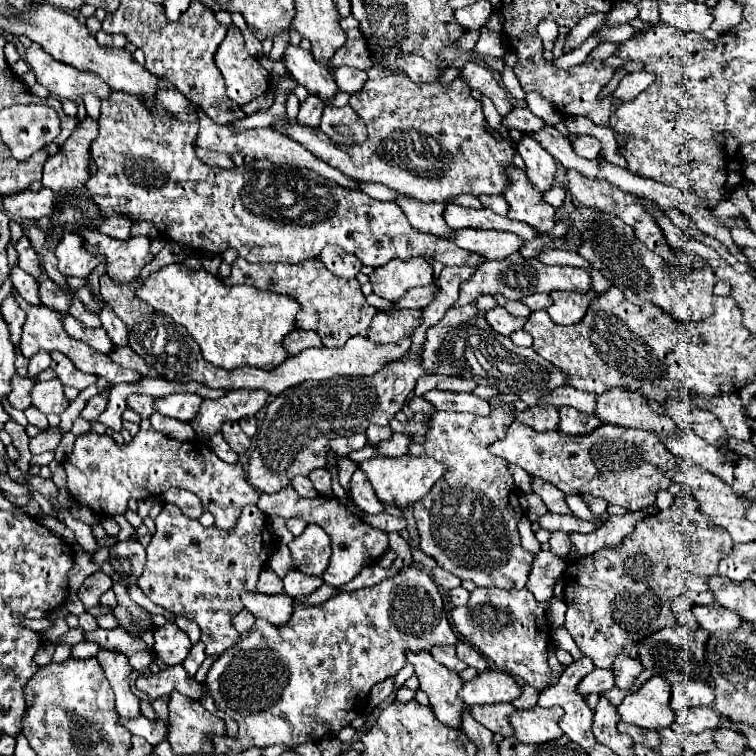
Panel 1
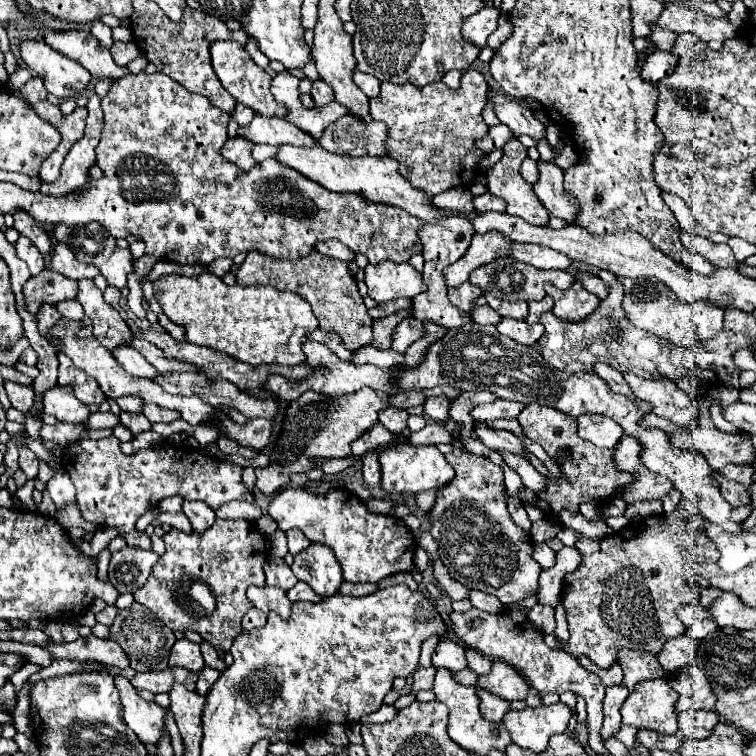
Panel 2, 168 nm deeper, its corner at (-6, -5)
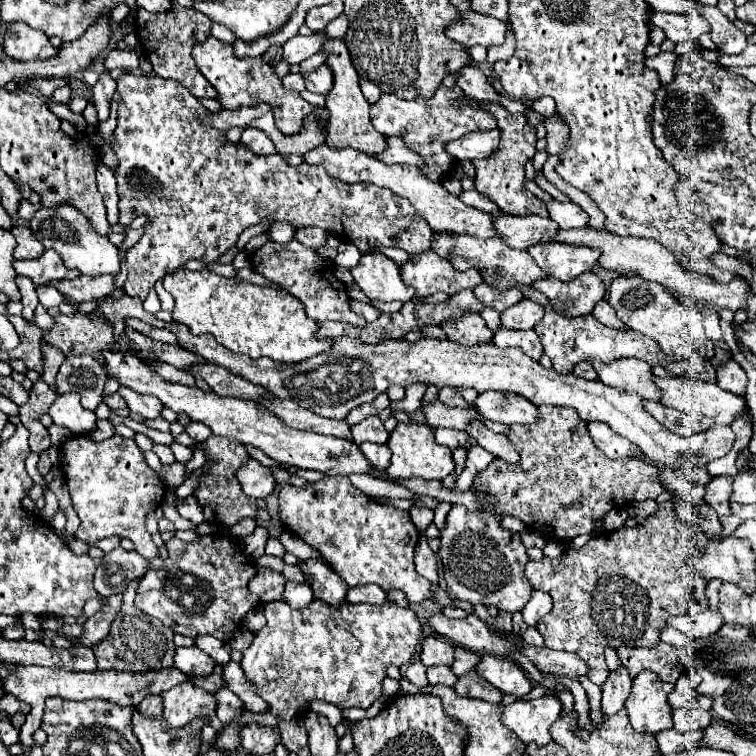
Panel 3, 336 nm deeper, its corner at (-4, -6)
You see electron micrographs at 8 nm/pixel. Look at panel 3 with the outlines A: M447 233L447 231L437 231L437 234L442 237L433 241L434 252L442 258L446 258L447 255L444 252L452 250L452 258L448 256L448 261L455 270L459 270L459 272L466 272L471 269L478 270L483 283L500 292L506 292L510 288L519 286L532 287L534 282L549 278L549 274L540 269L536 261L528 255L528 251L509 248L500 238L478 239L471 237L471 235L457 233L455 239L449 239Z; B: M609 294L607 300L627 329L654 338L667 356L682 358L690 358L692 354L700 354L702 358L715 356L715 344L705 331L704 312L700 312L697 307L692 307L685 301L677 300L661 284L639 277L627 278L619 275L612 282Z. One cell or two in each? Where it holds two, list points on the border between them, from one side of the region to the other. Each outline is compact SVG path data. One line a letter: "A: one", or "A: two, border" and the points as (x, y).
A: one
B: one

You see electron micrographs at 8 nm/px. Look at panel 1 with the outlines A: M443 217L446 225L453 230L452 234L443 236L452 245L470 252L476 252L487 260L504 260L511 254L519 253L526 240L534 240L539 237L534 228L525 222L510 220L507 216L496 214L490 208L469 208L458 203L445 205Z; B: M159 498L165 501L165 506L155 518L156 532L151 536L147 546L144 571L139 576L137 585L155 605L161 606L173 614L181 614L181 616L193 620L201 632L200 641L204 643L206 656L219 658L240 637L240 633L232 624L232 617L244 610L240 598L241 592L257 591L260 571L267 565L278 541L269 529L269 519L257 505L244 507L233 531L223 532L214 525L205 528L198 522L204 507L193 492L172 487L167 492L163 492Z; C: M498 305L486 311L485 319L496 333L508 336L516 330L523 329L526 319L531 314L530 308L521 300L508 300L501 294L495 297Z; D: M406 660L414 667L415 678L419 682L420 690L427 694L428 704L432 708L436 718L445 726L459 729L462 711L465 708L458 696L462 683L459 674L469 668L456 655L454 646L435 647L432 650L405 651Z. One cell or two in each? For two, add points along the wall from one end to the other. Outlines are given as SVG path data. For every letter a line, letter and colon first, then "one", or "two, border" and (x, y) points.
A: two, border (453, 230), (473, 227), (481, 230), (509, 231), (525, 240)
B: two, border (165, 503), (173, 503), (190, 517), (197, 519)
C: two, border (498, 305), (501, 305), (513, 315), (521, 316), (525, 319)
D: two, border (429, 650), (429, 653), (437, 661), (453, 669), (458, 674)

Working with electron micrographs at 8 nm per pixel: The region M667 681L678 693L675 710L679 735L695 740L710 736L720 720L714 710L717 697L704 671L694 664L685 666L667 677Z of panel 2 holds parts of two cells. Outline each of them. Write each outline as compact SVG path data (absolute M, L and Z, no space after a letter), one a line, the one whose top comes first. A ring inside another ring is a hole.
M685 666L677 673L667 677L668 684L678 693L675 703L677 713L681 711L714 710L717 697L704 671L692 666Z
M687 710L677 713L679 735L688 739L697 740L710 736L719 722L719 715L715 710Z

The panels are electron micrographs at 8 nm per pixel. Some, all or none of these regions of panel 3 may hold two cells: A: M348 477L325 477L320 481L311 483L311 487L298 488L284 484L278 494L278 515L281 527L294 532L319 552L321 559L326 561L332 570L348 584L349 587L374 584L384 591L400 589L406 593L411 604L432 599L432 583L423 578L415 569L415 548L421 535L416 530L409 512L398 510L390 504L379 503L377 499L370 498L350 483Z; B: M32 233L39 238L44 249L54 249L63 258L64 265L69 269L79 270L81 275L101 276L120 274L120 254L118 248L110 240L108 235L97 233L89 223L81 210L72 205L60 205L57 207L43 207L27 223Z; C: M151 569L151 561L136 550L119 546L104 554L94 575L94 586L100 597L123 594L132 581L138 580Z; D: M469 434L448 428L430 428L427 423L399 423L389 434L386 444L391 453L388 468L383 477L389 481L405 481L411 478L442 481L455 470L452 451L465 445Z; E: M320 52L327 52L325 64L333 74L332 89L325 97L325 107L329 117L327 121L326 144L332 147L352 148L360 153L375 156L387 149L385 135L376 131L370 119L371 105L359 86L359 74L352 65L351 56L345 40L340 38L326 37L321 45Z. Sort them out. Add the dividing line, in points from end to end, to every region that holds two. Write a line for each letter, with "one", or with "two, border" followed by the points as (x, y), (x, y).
A: one
B: one
C: one
D: two, border (433, 429), (434, 439), (451, 451)
E: one

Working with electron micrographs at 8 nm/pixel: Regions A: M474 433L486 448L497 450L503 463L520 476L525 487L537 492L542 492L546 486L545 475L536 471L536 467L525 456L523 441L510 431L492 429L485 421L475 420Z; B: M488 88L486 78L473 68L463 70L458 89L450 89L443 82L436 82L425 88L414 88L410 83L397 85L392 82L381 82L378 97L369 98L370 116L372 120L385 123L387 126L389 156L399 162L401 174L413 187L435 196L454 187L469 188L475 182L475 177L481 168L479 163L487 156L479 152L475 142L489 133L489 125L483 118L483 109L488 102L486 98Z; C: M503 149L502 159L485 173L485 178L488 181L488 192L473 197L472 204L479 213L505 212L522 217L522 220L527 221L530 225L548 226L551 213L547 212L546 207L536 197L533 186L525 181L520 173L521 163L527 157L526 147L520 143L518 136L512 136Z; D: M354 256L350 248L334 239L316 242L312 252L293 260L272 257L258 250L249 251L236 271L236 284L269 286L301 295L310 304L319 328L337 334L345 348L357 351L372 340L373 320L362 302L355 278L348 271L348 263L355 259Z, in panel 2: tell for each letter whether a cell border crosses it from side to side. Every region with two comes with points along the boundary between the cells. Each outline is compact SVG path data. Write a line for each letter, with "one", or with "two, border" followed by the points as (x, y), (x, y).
A: two, border (497, 450), (506, 450), (524, 456)
B: one
C: two, border (488, 192), (499, 197), (505, 203), (505, 211)
D: two, border (314, 250), (343, 260), (347, 264)

